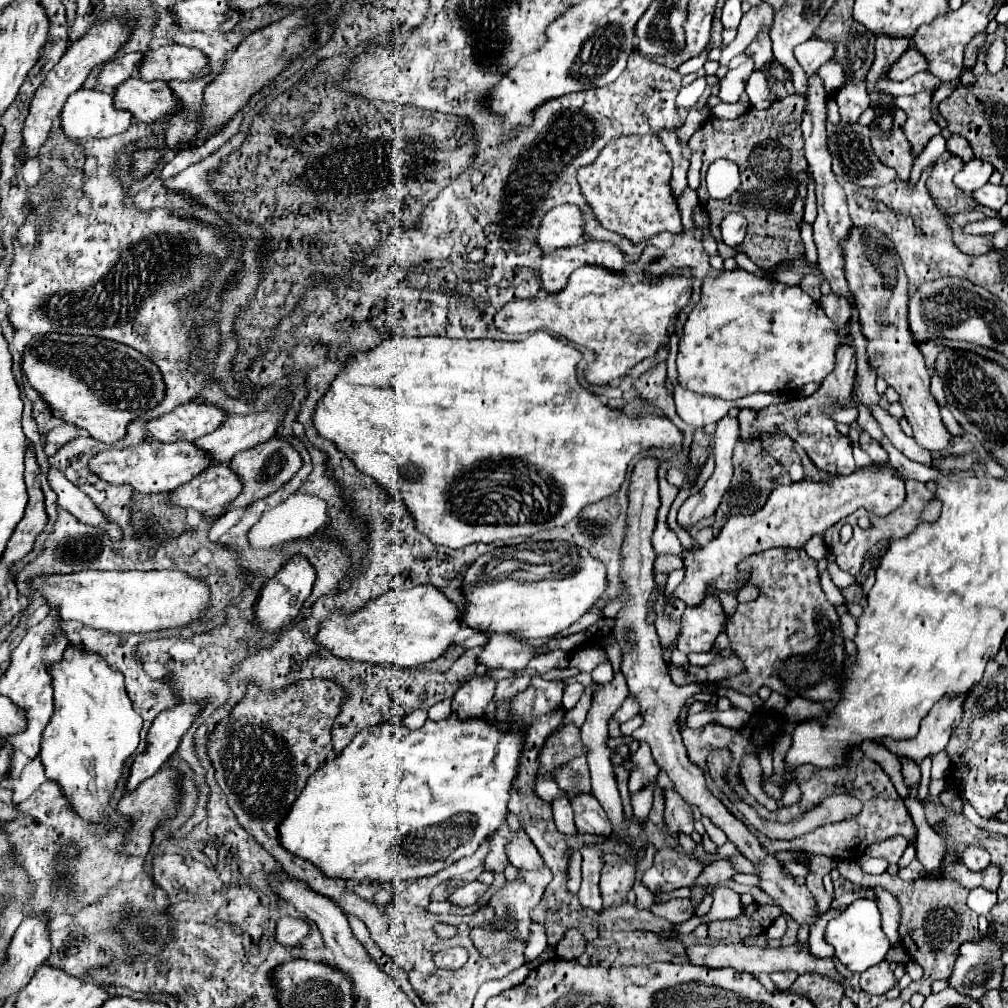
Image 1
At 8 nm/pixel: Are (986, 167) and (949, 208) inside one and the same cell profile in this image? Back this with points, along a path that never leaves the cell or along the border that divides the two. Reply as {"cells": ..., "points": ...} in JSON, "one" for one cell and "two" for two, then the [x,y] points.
{"cells":"two","points":[[965,163],[962,170],[960,170],[960,172],[958,172],[954,176],[953,181],[954,184],[960,190],[962,190],[962,192],[970,194]]}

